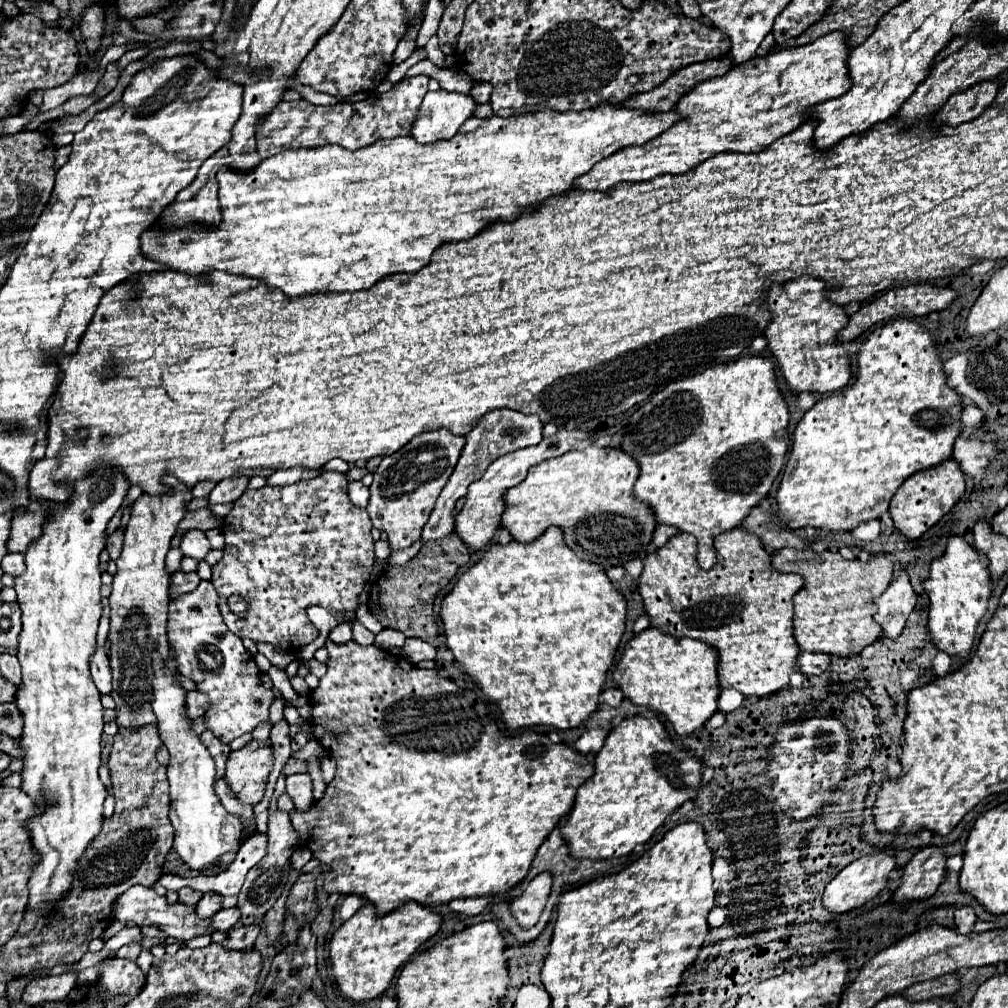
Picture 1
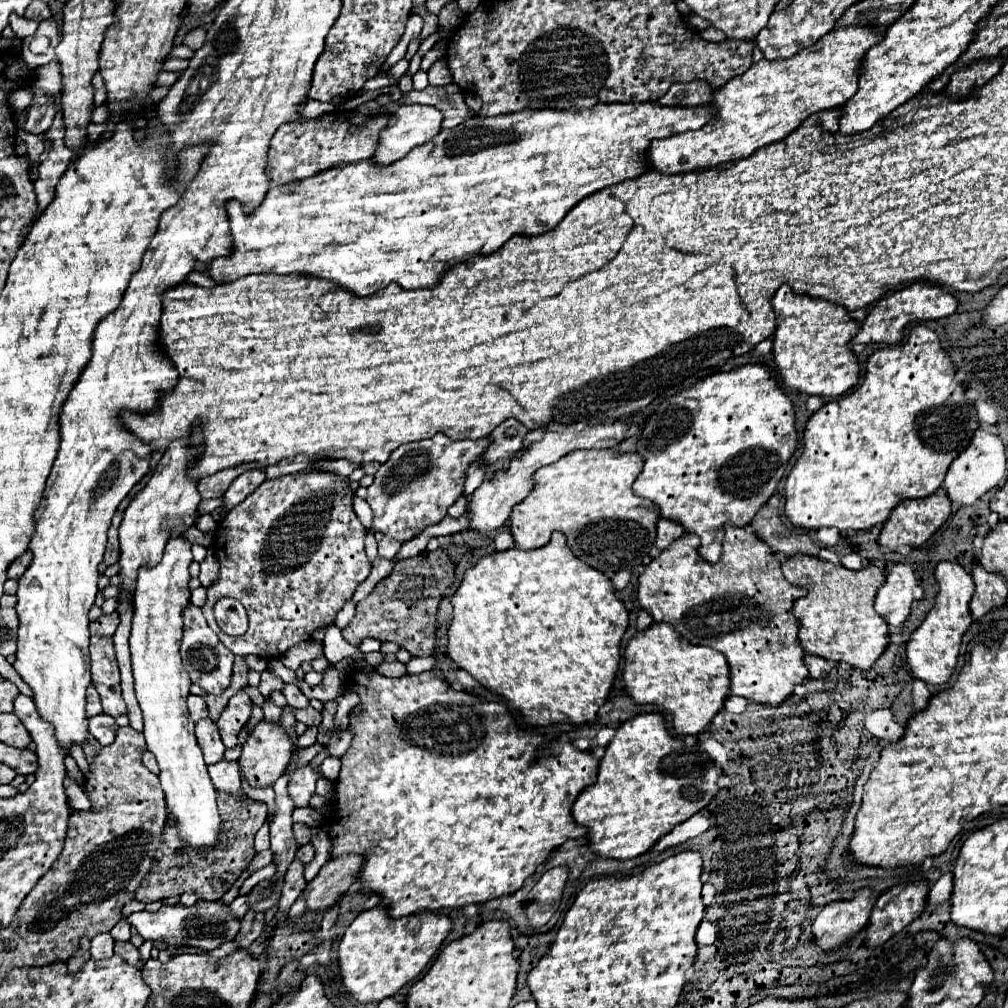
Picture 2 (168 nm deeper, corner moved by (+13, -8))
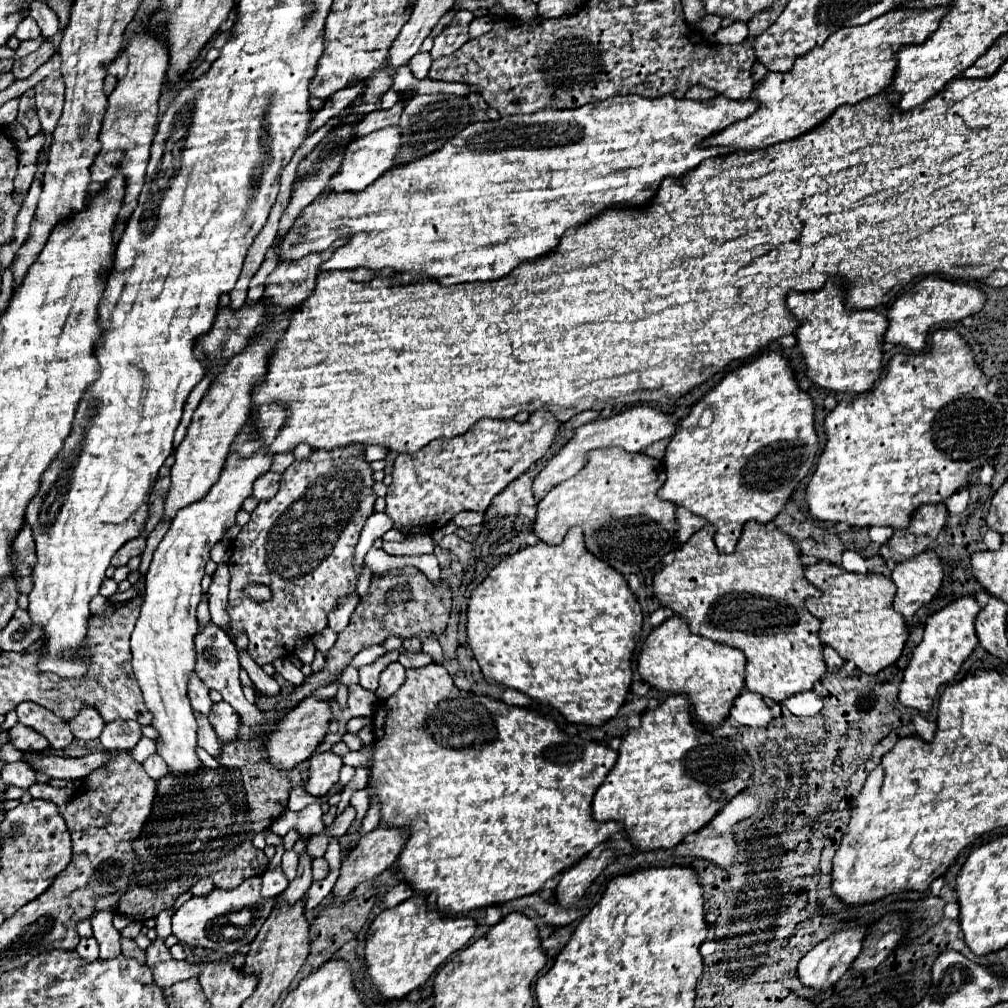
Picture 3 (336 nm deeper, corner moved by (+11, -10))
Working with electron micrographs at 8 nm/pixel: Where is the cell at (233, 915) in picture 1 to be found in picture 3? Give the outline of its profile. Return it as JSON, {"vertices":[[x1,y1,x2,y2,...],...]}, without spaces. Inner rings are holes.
{"vertices":[[275,867,271,871,263,873,263,883,261,883,261,897,269,899,279,895,285,887,289,885,289,881,285,879,285,875,281,873,281,867]]}

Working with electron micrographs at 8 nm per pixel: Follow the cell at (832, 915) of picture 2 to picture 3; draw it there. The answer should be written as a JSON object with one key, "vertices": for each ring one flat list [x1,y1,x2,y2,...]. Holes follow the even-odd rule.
{"vertices":[[865,927,835,931,811,951,803,955,797,967,797,977,807,987,825,989,841,979,861,951]]}

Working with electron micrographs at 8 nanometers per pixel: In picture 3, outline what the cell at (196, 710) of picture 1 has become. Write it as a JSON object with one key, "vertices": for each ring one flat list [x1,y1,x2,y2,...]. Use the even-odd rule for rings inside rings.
{"vertices":[[193,673,193,677,189,679,189,699,191,699,191,707,193,707,197,713,209,715,213,701,209,699,209,689,197,679,195,673]]}

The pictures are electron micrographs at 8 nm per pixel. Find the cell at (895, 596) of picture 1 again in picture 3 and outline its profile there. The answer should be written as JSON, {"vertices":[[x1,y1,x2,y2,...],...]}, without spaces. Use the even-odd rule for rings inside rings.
{"vertices":[[933,551,921,553,909,561,897,563,891,579,897,585,893,609,909,623,913,613,935,597,943,581,943,565]]}

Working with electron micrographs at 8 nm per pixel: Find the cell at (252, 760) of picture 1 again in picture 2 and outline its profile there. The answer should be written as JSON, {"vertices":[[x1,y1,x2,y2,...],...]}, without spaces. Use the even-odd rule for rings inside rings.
{"vertices":[[263,719,261,723,255,725,247,743,243,745,243,751,241,751,241,757,239,757,241,775,247,777,247,781,255,787,273,785,275,779,279,779,285,773,293,751,295,751,295,745,293,745,293,739,289,737,289,733,285,731,285,727,281,723,275,725,275,723]]}

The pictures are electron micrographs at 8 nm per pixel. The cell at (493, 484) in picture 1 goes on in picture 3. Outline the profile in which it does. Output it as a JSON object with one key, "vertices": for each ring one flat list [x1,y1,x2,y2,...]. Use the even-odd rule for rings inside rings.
{"vertices":[[641,405,639,407,631,407,631,409,627,409,627,411,623,411,623,413,615,415,615,417,599,419,599,421,587,423,587,425,581,425,581,427,575,429,573,437,569,441,565,441,563,447,555,455,551,455,547,459,547,463,539,471,539,475,535,475,535,479,531,483,533,495,535,495,535,499,541,499,543,493,547,493,551,487,559,485,561,481,571,479,585,465,585,453,591,451,591,449,623,447,629,453,637,453,637,451,643,451,647,445,659,441,659,439,671,437,673,429,675,429,675,423,671,423,665,413,655,411,653,407,641,407]]}

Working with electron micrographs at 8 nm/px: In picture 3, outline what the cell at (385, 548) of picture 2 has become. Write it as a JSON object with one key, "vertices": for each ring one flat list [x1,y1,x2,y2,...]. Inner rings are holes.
{"vertices":[[417,535,417,537,405,537,401,543,383,543,383,549,389,555,421,555,421,553,433,553,433,541,429,535]]}

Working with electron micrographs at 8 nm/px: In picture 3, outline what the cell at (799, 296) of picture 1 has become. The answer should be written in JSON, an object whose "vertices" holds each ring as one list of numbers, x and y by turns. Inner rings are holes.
{"vertices":[[831,279,825,287,811,293,791,291,787,295,787,309,799,321,795,337,805,363,805,375,825,391,865,393,881,373,885,315,875,311,847,311,843,307,845,289,839,279]]}

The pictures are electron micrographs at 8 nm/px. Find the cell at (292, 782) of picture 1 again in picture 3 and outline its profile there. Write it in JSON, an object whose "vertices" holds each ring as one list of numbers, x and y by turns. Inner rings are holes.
{"vertices":[[331,751,313,755,309,767,309,779,305,783,306,791,314,797,324,796,331,789,331,785,339,781,341,765,343,765,341,757,333,755]]}

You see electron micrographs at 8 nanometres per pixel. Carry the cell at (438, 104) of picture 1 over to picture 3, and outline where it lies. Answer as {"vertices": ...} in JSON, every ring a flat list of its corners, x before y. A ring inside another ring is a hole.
{"vertices":[[391,125,391,127,379,129,379,131,373,131,365,137,353,139,349,143,349,149,345,151,345,161,341,163,341,171,337,173,337,177,333,177,333,181,329,181,329,185,325,187,323,193,329,193,329,191,363,191,377,177,381,177,381,173,385,173,393,167,399,151,401,151,401,127,399,125]]}

